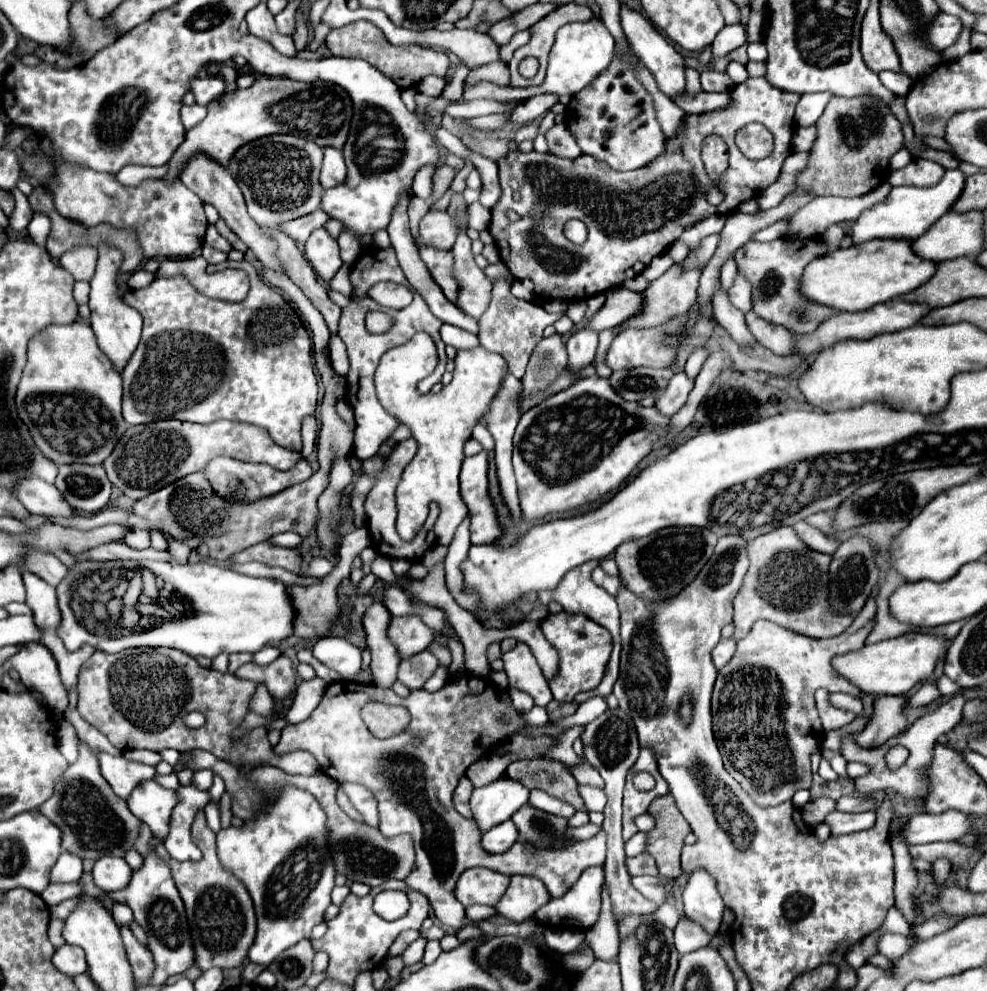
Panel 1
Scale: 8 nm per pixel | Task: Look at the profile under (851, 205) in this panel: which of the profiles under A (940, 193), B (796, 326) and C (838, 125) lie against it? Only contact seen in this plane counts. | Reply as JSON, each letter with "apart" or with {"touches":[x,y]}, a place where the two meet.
{"A":{"touches":[872,205]},"B":{"touches":[801,238]},"C":{"touches":[853,196]}}

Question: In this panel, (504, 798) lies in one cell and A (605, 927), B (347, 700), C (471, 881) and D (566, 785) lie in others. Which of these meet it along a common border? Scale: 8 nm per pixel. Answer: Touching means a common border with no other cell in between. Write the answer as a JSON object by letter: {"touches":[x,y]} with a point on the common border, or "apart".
{"A":"apart","B":{"touches":[477,824]},"C":"apart","D":{"touches":[517,781]}}

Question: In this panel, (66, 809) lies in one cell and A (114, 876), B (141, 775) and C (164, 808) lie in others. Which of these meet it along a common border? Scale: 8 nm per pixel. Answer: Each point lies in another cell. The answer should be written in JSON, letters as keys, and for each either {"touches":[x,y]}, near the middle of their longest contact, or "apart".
{"A":{"touches":[111,855]},"B":{"touches":[108,782]},"C":{"touches":[133,814]}}

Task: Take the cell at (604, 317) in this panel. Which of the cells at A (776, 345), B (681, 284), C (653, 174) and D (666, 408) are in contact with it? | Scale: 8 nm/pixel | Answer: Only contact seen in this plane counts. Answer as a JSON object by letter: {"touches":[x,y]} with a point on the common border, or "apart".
{"A":"apart","B":{"touches":[633,314]},"C":{"touches":[613,287]},"D":"apart"}

